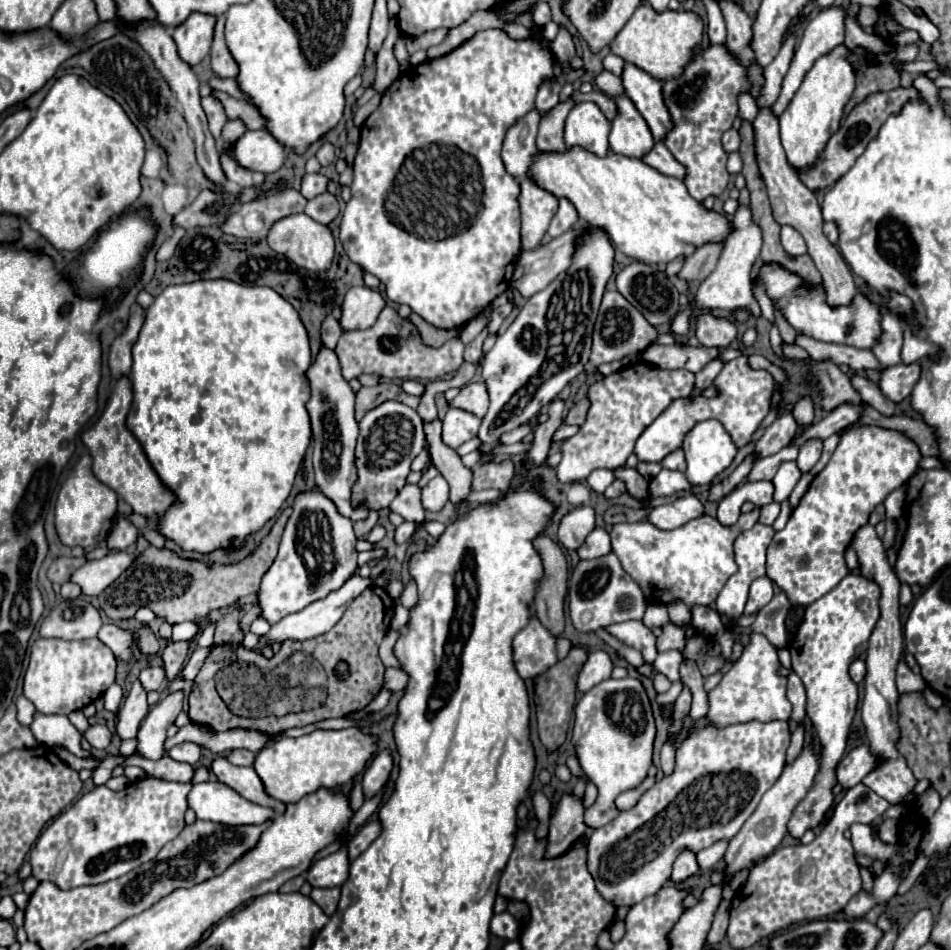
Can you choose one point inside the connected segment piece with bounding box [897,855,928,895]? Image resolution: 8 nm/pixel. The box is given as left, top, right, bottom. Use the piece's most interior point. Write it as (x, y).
(920, 864)

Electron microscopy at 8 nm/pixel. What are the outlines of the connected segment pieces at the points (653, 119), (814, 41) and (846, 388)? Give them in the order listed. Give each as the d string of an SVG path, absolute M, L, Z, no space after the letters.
M626 63L622 81L626 87L626 95L646 119L654 141L664 141L664 137L672 131L672 117L662 97L662 83L658 83L654 77L632 63Z
M832 5L832 7L822 9L818 15L814 15L814 17L808 19L806 29L804 29L804 35L802 35L800 45L798 45L798 49L796 49L796 55L794 55L794 59L792 59L792 65L790 65L786 77L784 77L780 97L778 97L778 101L772 105L772 111L774 111L776 115L780 115L780 113L786 109L786 105L790 103L792 95L794 95L796 89L800 87L800 83L802 83L804 75L808 73L808 69L812 67L812 63L814 63L820 55L826 55L828 51L832 51L832 47L836 47L836 45L840 45L840 43L844 41L844 33L846 33L844 21L846 21L846 15L848 15L848 11L846 11L844 7Z
M816 363L814 377L818 379L818 389L822 391L822 409L832 411L842 403L864 403L860 395L848 383L848 375L844 375L834 363Z

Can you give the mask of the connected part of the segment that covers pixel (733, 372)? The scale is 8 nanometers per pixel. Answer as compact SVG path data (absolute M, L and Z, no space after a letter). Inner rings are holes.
M740 355L724 365L724 369L714 379L716 395L714 397L680 397L674 399L654 421L644 429L636 441L636 455L640 461L660 463L668 453L678 449L686 433L700 421L716 419L724 425L726 433L732 437L736 447L744 447L752 441L762 419L772 409L772 375L764 369L752 369L748 365L748 355Z

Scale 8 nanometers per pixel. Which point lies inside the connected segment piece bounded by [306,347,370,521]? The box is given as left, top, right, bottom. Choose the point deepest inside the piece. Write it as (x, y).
(331, 407)

